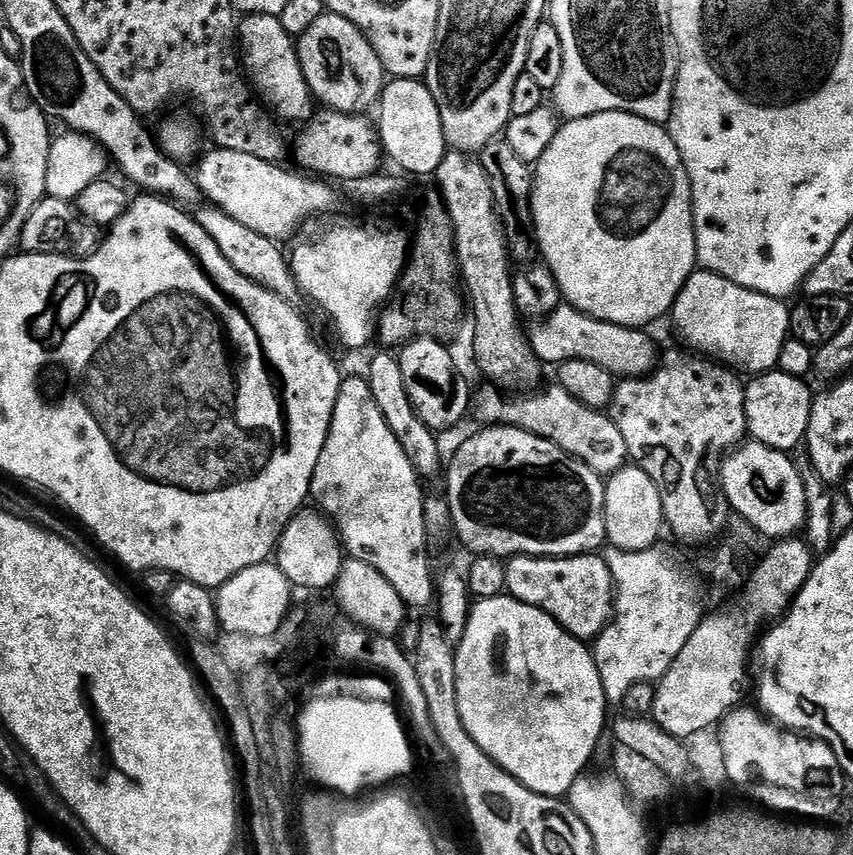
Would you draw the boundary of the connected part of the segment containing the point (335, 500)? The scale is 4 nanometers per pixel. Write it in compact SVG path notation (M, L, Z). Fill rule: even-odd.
M345 375L340 382L340 397L334 406L326 446L322 446L318 466L314 466L310 496L313 501L316 499L315 507L334 525L343 551L351 559L378 570L378 574L382 574L382 578L386 578L386 582L398 590L409 609L424 608L434 600L432 566L427 554L423 520L426 492L420 489L420 484L421 477L416 475L414 466L410 466L406 450L398 446L398 438L394 438L390 426L386 426L386 418L382 418L382 410L378 410L378 402L374 402L374 394L370 394L367 379L363 375Z

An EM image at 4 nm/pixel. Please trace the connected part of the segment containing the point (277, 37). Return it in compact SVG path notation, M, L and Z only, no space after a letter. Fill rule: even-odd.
M252 13L245 15L238 26L238 38L242 71L260 103L281 121L305 121L313 111L314 100L302 74L294 38L283 29L279 17Z

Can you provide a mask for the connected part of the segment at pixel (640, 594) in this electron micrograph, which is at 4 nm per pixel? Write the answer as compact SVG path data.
M609 547L603 553L614 585L614 611L604 631L596 637L591 654L602 678L604 697L612 706L616 706L631 688L647 680L659 682L705 617L700 612L696 588L680 576L677 561L672 561L671 554L663 552L662 548L622 552Z

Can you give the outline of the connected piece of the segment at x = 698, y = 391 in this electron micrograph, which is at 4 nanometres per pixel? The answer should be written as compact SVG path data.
M672 356L647 378L617 383L612 393L610 415L626 441L629 461L650 474L654 486L658 486L667 531L672 531L684 544L704 544L723 530L730 517L730 509L718 487L717 473L729 453L745 439L748 423L744 409L745 385L741 377L719 362L692 356Z

